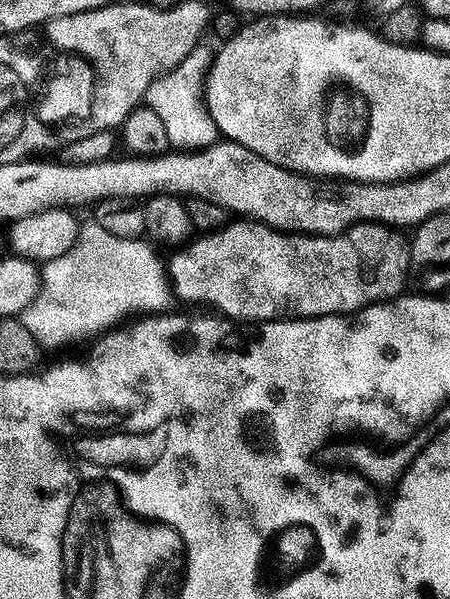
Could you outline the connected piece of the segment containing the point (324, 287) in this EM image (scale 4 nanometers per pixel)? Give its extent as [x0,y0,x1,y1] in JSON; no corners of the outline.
[166,217,409,325]

